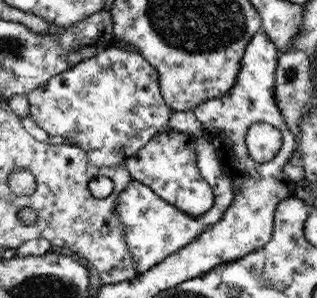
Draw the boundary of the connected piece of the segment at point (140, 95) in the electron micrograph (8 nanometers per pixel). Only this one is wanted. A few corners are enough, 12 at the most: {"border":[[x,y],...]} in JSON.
{"border":[[113,45],[30,92],[29,117],[94,167],[174,113],[157,69]]}

